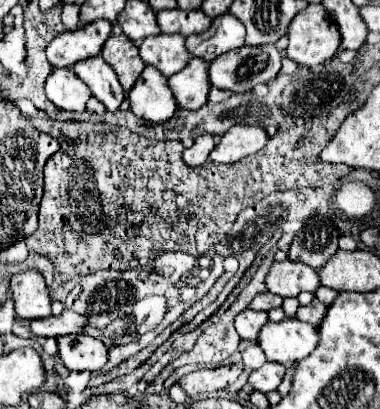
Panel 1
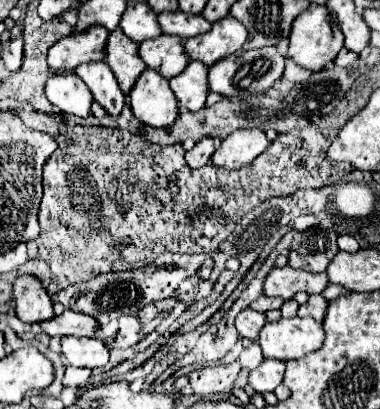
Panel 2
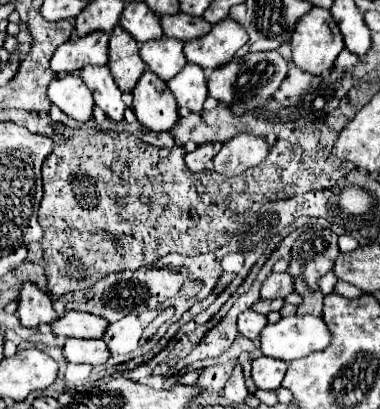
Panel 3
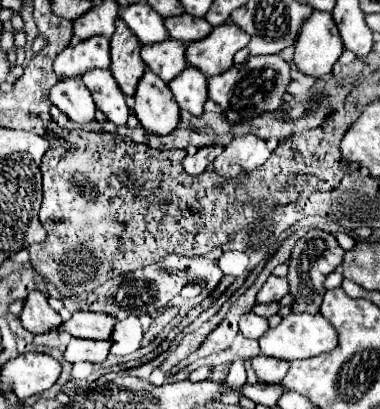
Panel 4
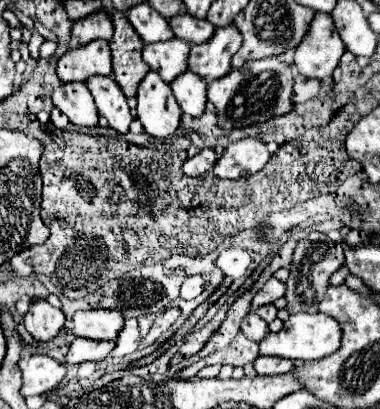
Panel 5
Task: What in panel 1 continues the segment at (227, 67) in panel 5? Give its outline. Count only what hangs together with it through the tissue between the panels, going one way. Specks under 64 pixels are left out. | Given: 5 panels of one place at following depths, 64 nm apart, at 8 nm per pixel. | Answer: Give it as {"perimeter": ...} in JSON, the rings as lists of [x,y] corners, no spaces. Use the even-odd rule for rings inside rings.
{"perimeter":[[[230,12],[218,16],[212,20],[212,26],[208,32],[188,36],[186,38],[186,48],[192,56],[198,56],[206,62],[212,62],[216,56],[240,48],[244,44],[244,24],[236,20]]]}

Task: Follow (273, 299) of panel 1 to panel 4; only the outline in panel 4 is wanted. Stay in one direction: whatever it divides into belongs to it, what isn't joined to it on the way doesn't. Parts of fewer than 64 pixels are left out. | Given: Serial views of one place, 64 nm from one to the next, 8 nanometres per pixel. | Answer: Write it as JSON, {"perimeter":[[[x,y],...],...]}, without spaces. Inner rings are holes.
{"perimeter":[[[270,302],[270,304],[256,304],[256,306],[252,308],[254,314],[260,314],[260,316],[264,316],[264,318],[270,318],[270,316],[276,314],[278,310],[280,310],[280,304],[278,304],[278,302]]]}

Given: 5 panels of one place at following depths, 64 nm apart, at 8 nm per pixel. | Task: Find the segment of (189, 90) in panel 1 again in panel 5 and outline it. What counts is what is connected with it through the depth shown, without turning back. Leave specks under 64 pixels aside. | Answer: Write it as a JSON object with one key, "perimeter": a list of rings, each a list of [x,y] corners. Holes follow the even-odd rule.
{"perimeter":[[[184,72],[180,74],[172,84],[172,92],[182,108],[184,114],[190,116],[202,116],[204,108],[206,108],[206,80],[200,80],[200,76],[196,76],[194,72]]]}

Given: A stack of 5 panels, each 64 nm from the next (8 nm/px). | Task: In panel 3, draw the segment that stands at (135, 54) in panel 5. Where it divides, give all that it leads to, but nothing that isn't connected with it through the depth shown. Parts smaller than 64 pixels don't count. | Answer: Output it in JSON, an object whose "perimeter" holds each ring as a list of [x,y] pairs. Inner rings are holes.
{"perimeter":[[[116,26],[110,36],[108,66],[122,92],[132,92],[138,78],[146,70],[146,64],[138,54],[138,42],[120,26]]]}

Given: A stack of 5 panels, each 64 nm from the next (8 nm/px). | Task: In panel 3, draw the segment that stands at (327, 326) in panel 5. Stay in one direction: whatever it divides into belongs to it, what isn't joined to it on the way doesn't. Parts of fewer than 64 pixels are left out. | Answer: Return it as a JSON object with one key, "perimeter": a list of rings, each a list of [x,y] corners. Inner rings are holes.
{"perimeter":[[[288,316],[276,324],[266,324],[260,334],[260,350],[264,356],[284,362],[304,358],[330,344],[330,332],[322,318]]]}

